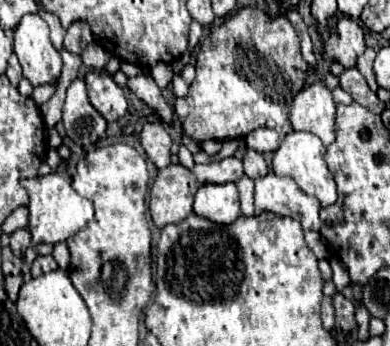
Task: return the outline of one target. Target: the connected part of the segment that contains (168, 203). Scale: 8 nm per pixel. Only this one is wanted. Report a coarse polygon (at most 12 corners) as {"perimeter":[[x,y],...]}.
{"perimeter":[[181,166],[159,170],[149,210],[155,226],[193,212],[197,178]]}

